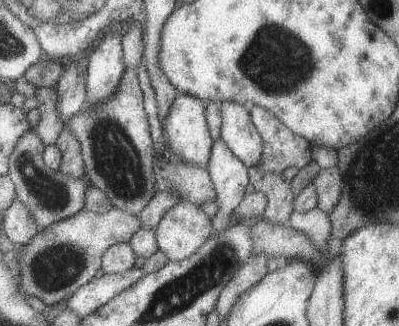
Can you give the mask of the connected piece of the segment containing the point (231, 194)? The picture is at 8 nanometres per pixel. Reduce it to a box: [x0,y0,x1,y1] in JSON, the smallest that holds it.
[207,139,250,232]

